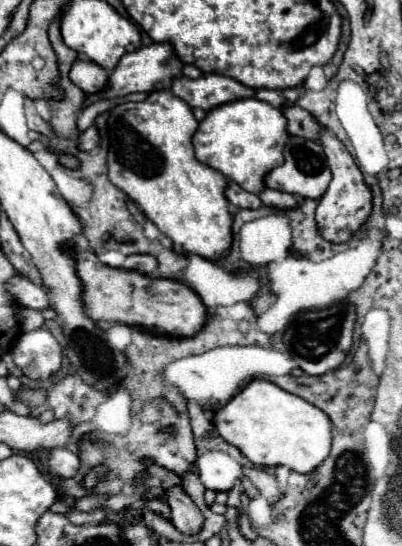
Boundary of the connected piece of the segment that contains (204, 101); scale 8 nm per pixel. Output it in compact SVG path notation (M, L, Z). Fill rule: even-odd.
M203 73L197 79L189 79L185 75L175 77L171 83L171 93L183 99L189 107L199 107L203 111L209 111L227 101L253 97L255 91L231 77L217 73Z

